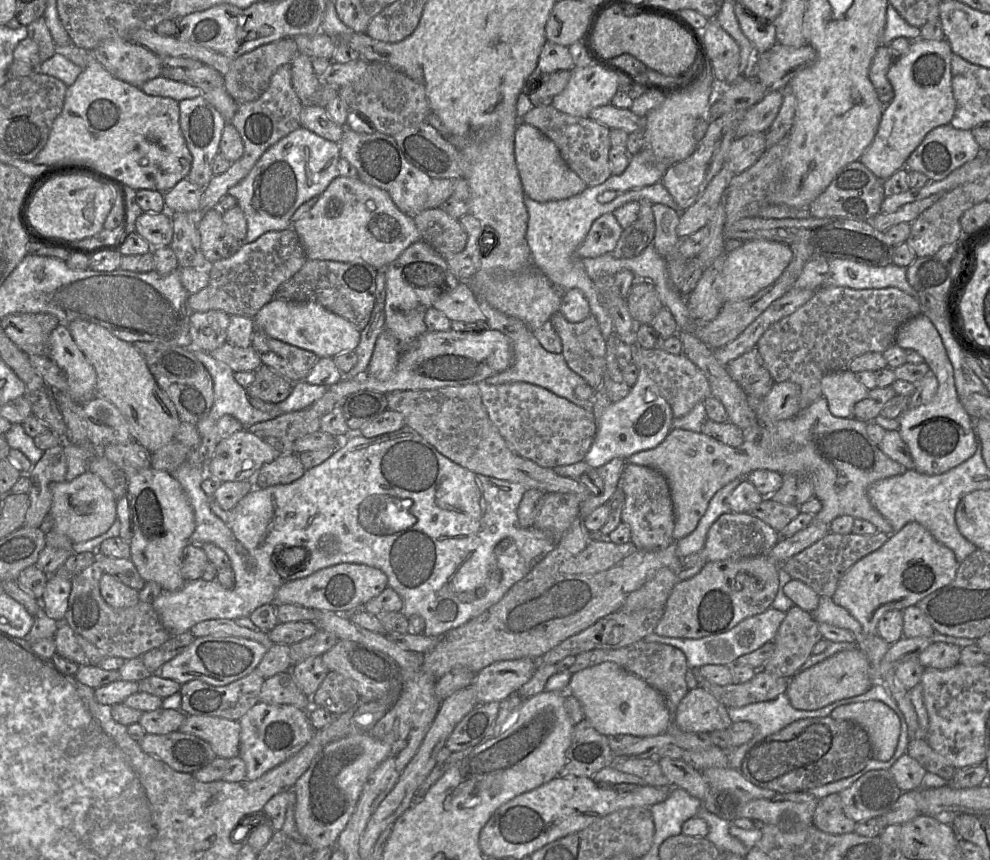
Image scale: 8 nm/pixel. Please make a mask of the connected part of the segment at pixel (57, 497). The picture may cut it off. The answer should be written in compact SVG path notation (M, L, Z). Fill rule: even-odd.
M86 471L72 481L55 485L49 515L53 529L67 536L73 543L84 542L105 533L117 518L117 499L99 476Z

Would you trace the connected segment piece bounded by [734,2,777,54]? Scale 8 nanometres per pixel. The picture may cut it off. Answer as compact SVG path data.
M739 2L734 3L734 12L742 32L752 43L755 54L764 53L777 43L773 23L765 22L764 18Z

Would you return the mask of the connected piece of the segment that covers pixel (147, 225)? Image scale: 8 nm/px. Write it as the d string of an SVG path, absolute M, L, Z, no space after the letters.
M144 212L136 220L135 232L153 248L170 246L173 238L173 223L169 212Z

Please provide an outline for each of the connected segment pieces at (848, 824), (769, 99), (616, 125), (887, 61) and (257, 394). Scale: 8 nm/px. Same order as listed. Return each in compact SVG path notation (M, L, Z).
M831 793L821 799L813 814L813 825L819 830L833 834L854 832L856 822L844 812L839 793Z
M781 91L766 94L761 101L746 110L738 124L736 138L757 132L767 132L776 118L782 102Z
M611 104L593 109L588 118L600 122L609 129L622 129L628 134L644 131L646 125L646 117L639 117L630 109L617 108Z
M880 45L869 69L869 79L883 106L888 105L894 98L893 87L887 78L887 72L893 61L888 46Z
M262 365L255 371L255 379L247 388L250 398L259 398L265 402L279 403L292 392L293 382L273 369Z

